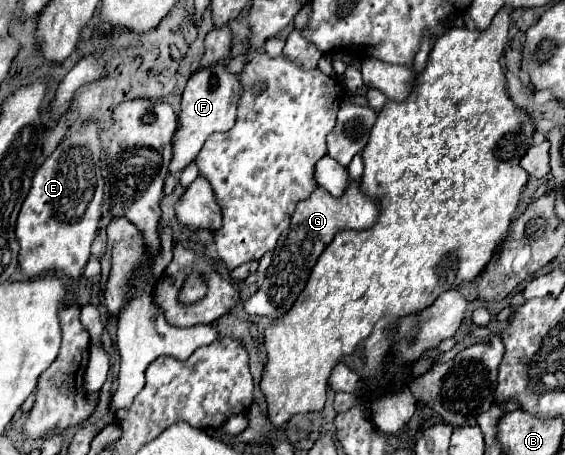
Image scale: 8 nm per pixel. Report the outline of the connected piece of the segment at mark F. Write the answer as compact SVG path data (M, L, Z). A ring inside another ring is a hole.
M219 60L211 64L209 68L199 68L187 82L181 98L181 114L179 114L179 128L177 128L177 140L173 142L173 160L169 170L179 172L189 162L195 160L199 150L203 148L203 142L213 132L227 132L233 128L237 118L237 104L241 98L241 82L237 80L237 74L227 70L227 60Z

